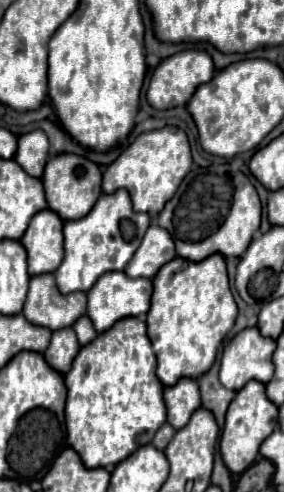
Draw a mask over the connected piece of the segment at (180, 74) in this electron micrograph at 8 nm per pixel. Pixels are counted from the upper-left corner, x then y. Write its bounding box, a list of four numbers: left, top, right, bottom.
[146,51,214,109]

